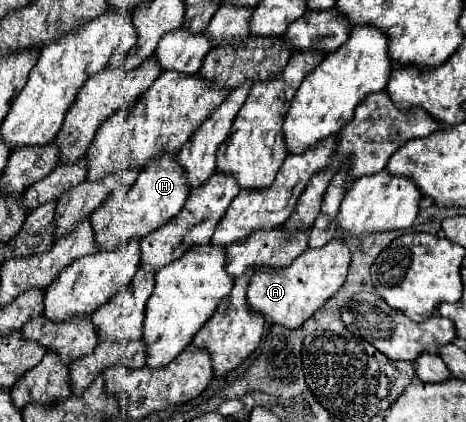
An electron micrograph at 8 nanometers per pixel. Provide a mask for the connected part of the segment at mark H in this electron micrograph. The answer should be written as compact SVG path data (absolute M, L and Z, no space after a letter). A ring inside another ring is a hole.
M162 156L156 162L150 162L148 168L144 168L130 186L126 194L110 194L108 200L92 212L92 228L96 228L96 244L98 250L116 250L120 244L128 244L128 240L136 238L142 240L150 232L158 230L160 226L168 224L184 206L188 198L188 184L186 184L186 174L176 162L176 156Z

